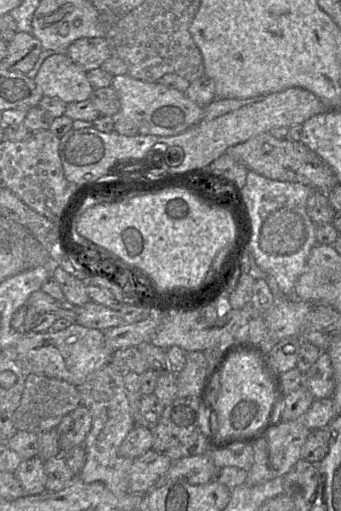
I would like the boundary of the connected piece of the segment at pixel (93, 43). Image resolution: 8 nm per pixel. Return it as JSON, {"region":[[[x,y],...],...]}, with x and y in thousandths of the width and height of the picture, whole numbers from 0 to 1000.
{"region":[[[308,72],[235,74],[191,100],[194,108],[252,141],[293,133],[326,110]]]}

